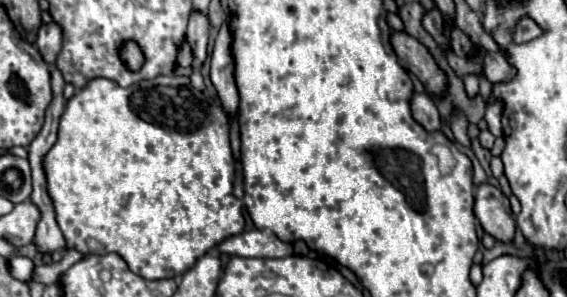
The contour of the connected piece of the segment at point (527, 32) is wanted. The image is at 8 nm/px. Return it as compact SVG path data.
M522 16L522 18L518 20L514 32L512 32L512 42L514 42L514 44L524 44L524 42L530 42L530 40L542 36L542 34L544 34L544 30L542 30L532 18Z

